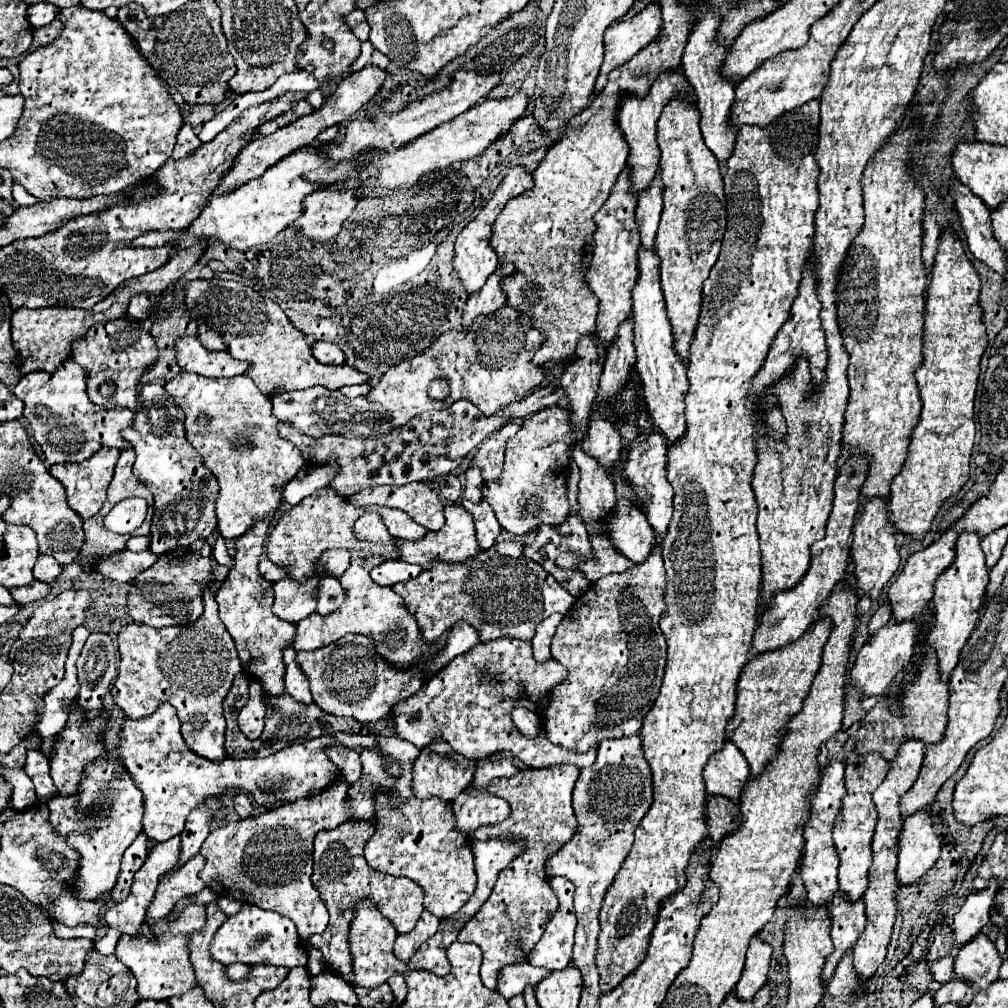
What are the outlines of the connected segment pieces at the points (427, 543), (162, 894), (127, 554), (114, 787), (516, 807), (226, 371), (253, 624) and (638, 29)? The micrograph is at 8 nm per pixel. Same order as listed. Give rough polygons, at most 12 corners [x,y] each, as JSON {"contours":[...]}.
{"contours":[[[445,504],[445,526],[421,540],[397,540],[399,558],[463,562],[481,548],[473,514]],[[205,858],[163,874],[147,920],[165,918],[169,902],[205,888],[197,876]],[[149,548],[123,550],[99,562],[103,576],[131,582],[139,572],[157,562]],[[111,756],[85,766],[49,822],[79,852],[77,900],[117,882],[143,792]],[[575,766],[521,770],[489,790],[505,822],[477,840],[525,840],[459,932],[481,980],[527,960],[557,906],[543,870],[575,832]],[[195,336],[175,340],[185,372],[211,378],[243,374],[229,352],[207,352]],[[271,518],[237,538],[215,594],[241,672],[285,694],[283,650],[297,626],[271,612],[257,568]],[[659,2],[605,30],[605,60],[595,92],[613,68],[661,34]]]}

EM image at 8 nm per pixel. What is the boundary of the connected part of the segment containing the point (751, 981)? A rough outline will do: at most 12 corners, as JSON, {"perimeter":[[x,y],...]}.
{"perimeter":[[753,938],[733,994],[751,1000],[767,982],[771,946]]}

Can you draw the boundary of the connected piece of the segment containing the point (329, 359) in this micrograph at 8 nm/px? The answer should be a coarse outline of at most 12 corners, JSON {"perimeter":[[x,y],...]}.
{"perimeter":[[329,342],[311,344],[315,360],[341,366],[343,352]]}

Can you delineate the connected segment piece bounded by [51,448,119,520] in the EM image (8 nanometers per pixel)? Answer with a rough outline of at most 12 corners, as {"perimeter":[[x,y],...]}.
{"perimeter":[[117,448],[81,464],[53,464],[69,508],[83,520],[103,506]]}

